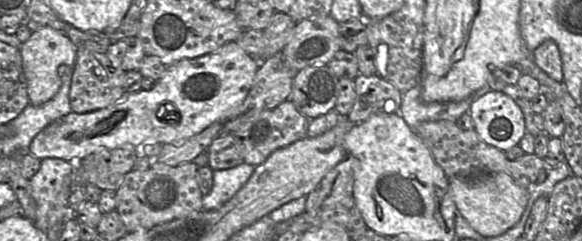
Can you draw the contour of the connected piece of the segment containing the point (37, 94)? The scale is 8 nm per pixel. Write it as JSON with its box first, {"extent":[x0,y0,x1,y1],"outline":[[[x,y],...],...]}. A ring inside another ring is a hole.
{"extent":[19,27,77,106],"outline":[[[43,27],[32,32],[29,39],[21,44],[19,50],[29,103],[39,106],[53,98],[60,89],[62,85],[61,69],[74,67],[77,48],[64,32]]]}

